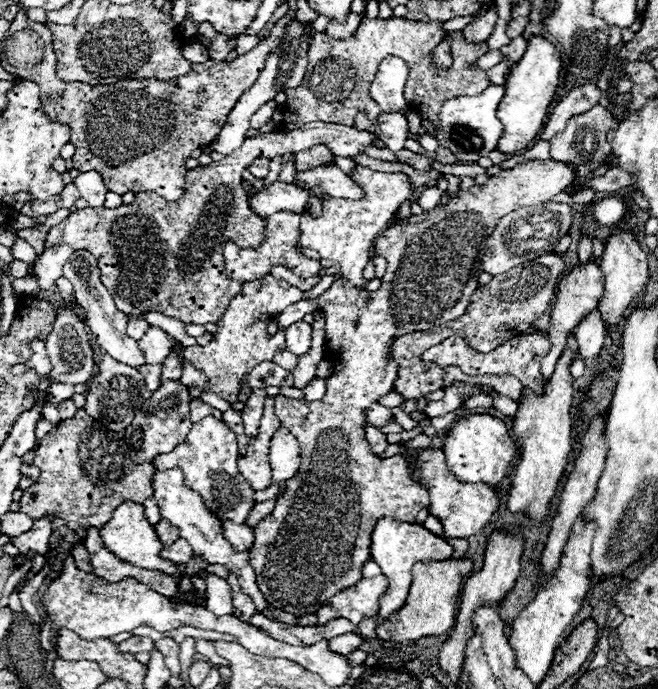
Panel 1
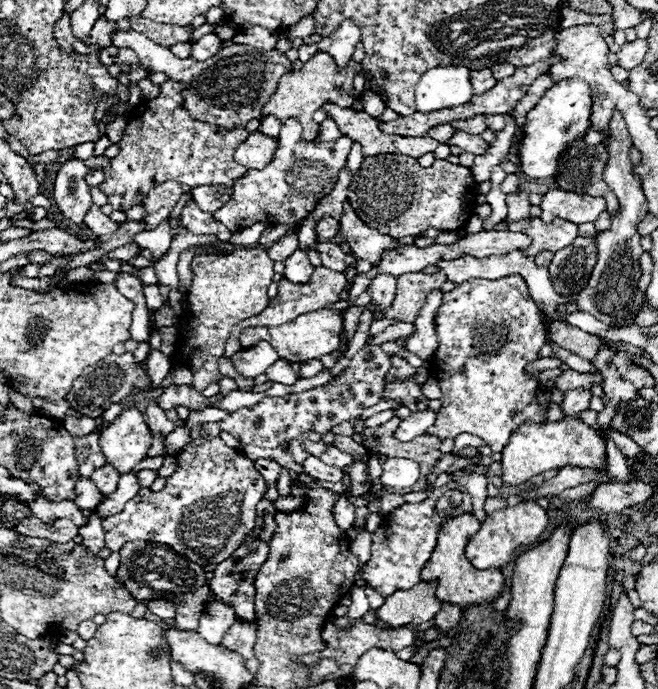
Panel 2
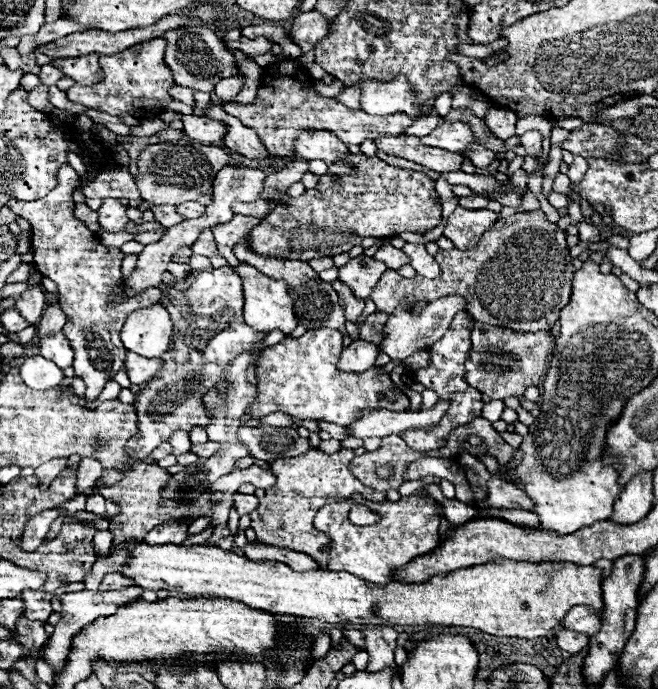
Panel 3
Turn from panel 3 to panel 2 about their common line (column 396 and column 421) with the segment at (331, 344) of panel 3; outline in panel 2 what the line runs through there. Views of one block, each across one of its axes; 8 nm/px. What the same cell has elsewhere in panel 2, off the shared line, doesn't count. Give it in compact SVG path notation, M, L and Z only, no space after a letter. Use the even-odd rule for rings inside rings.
M414 376L408 378L408 382L394 382L392 386L386 384L384 400L402 400L412 412L428 408L428 398L422 394L422 388L416 384Z

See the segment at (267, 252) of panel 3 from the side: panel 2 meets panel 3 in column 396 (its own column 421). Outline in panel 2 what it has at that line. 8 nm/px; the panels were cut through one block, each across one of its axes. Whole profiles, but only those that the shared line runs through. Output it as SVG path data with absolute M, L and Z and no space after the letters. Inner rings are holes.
M378 154L364 158L348 186L348 202L362 222L392 238L420 236L428 228L458 230L470 218L470 210L480 194L478 182L470 168L434 160L430 168L422 168L414 158L404 154Z

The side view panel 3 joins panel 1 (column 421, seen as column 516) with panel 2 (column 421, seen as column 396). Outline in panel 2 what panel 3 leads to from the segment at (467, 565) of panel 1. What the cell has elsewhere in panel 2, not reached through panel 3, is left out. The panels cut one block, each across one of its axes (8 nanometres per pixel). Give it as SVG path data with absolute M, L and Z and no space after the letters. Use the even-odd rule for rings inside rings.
M420 582L410 590L400 590L386 598L386 602L376 610L378 618L390 628L406 624L422 624L436 616L442 602L436 598L436 582Z

